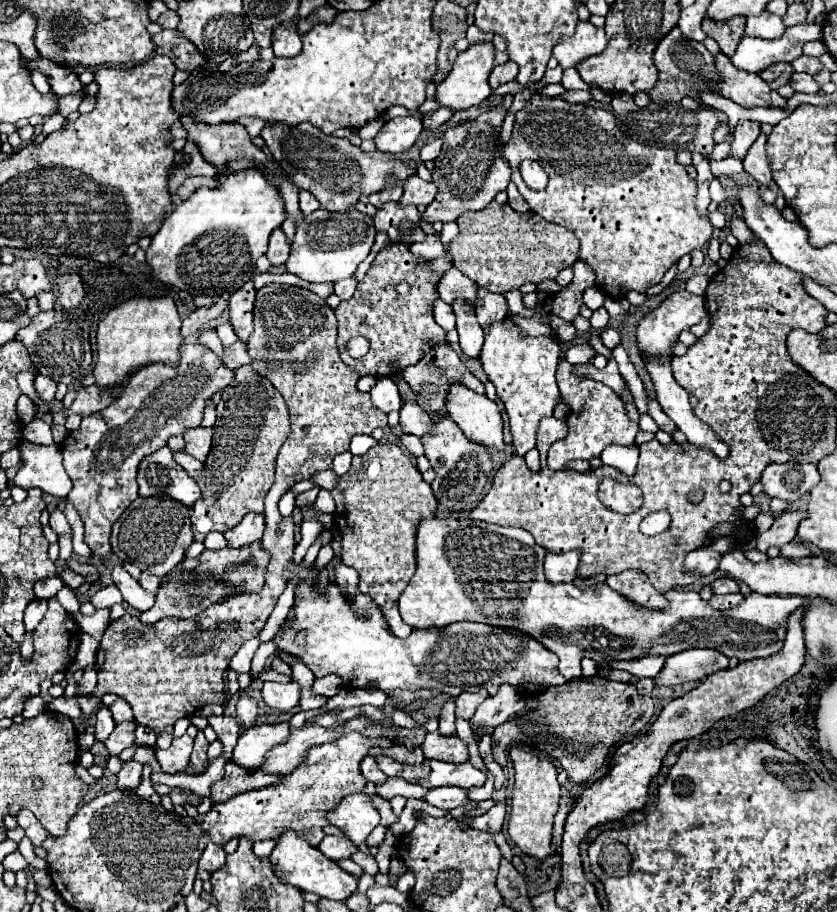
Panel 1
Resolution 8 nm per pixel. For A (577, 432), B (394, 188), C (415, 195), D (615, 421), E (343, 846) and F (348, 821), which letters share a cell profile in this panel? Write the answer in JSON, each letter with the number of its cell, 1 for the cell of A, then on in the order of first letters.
{"A":1,"B":2,"C":3,"D":1,"E":4,"F":5}

